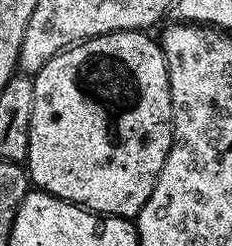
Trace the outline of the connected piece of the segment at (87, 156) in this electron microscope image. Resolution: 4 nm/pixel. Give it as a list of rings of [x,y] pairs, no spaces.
[[[118,30],[112,34],[102,34],[87,42],[79,42],[67,50],[62,50],[45,68],[41,68],[33,76],[33,116],[29,120],[29,152],[25,169],[34,189],[43,190],[54,198],[71,202],[75,206],[92,211],[100,216],[114,216],[134,220],[138,218],[141,208],[145,208],[145,200],[153,192],[153,184],[157,184],[157,176],[165,164],[171,151],[171,135],[173,119],[171,117],[171,89],[169,88],[169,68],[165,64],[162,45],[151,39],[150,33],[142,30]]]

